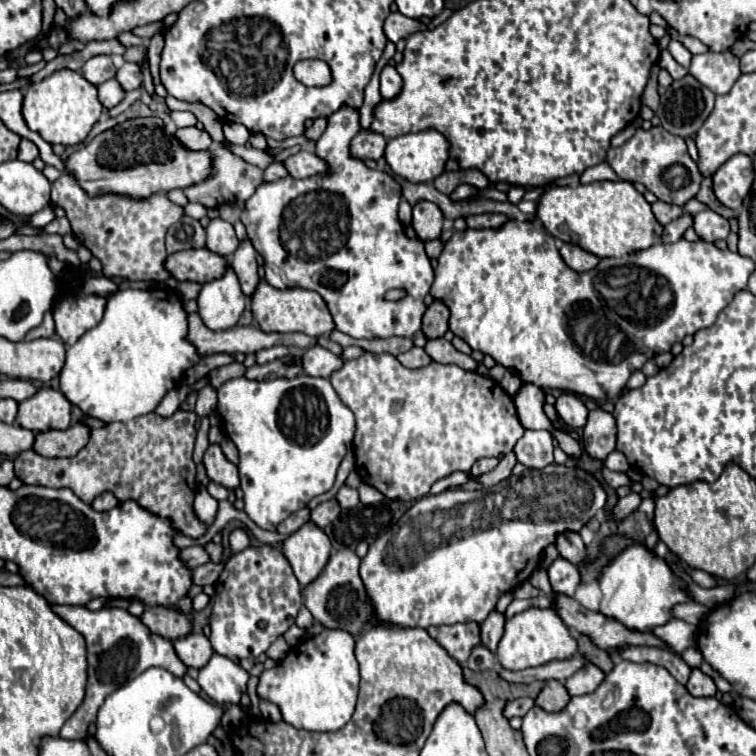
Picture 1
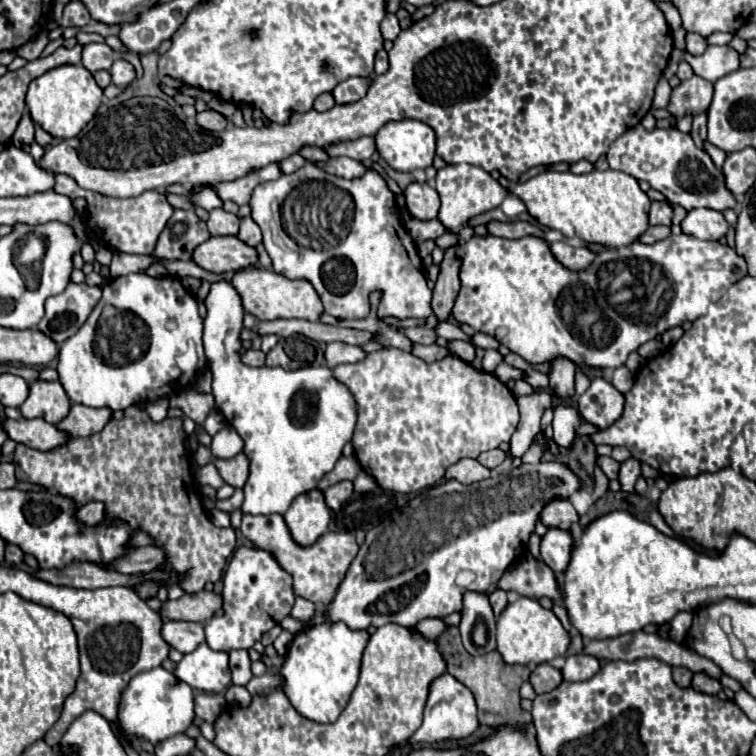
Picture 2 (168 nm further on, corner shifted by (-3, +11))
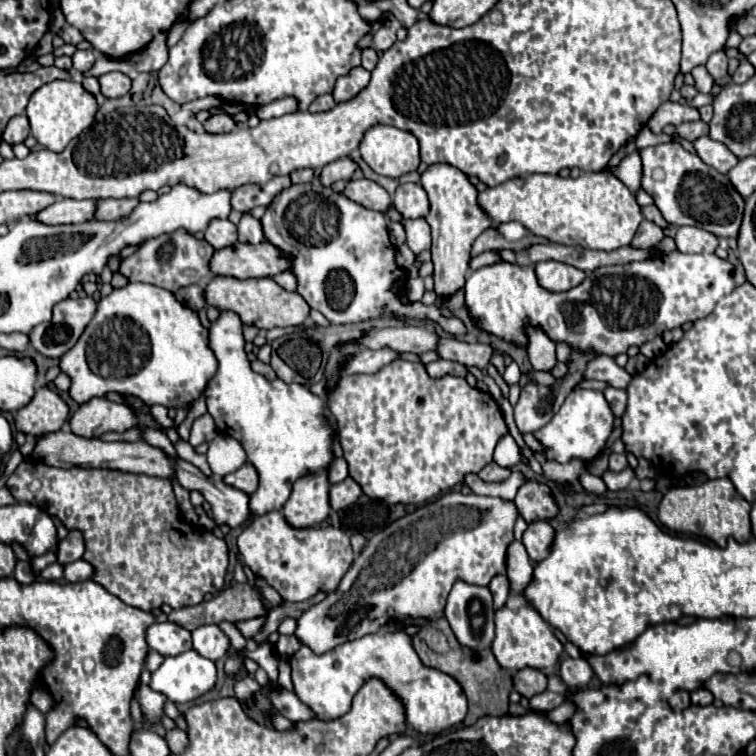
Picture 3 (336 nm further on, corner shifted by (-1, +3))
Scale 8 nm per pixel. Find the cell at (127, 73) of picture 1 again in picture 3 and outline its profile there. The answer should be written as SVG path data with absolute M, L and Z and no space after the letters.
M108 72L98 78L100 90L106 98L120 98L130 92L130 78L122 72Z

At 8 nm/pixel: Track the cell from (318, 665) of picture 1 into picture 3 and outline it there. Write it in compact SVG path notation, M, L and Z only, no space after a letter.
M376 632L326 652L314 654L310 648L300 648L292 658L292 684L296 696L310 706L320 720L336 720L350 710L354 694L366 680L382 680L398 700L402 700L406 722L420 734L438 734L446 728L462 724L466 716L466 696L462 686L448 674L424 666L412 648L410 636L404 632Z

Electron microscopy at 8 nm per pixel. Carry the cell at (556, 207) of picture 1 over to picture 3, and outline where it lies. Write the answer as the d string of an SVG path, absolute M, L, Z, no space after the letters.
M606 168L600 172L584 172L578 178L562 178L558 174L530 174L524 178L506 180L494 188L486 188L478 194L478 206L490 216L492 222L520 222L532 234L546 238L552 244L582 246L590 250L616 250L628 246L642 222L642 212L632 192Z

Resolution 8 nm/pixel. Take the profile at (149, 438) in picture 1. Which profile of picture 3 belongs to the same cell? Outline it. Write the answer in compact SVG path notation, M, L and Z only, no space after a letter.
M26 460L8 478L6 488L12 492L16 502L28 502L44 508L48 516L56 516L68 530L78 530L84 538L82 560L94 566L92 580L130 606L146 612L164 604L170 604L172 608L194 606L200 604L206 594L216 594L224 586L224 576L228 570L226 542L216 538L212 532L192 530L180 520L180 510L170 480L102 468L64 470L38 460Z

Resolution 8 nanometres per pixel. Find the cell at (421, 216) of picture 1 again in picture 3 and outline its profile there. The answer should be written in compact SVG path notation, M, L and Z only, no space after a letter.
M400 184L394 192L394 208L404 218L424 218L430 210L428 196L420 184Z

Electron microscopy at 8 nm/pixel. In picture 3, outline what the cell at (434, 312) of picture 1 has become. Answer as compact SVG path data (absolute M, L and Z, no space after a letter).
M432 164L426 172L420 174L420 184L428 194L430 212L426 222L432 228L432 264L434 264L434 292L438 294L438 302L446 296L454 294L464 286L466 272L470 270L470 248L472 242L490 228L492 220L484 214L484 210L476 202L476 188L468 182L466 174L450 164Z

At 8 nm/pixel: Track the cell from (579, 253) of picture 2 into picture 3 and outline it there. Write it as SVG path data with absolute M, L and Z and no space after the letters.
M538 262L536 268L536 278L538 278L538 284L542 288L546 288L548 292L566 292L574 286L578 286L586 274L574 266L568 266L568 264L562 264L562 262Z

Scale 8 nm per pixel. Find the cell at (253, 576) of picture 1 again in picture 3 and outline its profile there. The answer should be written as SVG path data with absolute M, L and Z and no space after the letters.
M200 626L192 630L192 648L208 660L218 660L228 652L230 640L218 626Z

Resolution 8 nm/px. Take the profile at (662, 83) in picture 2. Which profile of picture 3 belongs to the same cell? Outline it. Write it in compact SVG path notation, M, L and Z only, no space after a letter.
M664 102L654 116L648 120L648 128L654 134L660 134L666 124L682 124L682 122L697 121L700 118L699 111L696 108L690 108L688 104L676 104L676 102Z

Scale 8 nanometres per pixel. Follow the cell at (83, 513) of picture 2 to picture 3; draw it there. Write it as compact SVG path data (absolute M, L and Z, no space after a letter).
M68 532L68 536L64 540L58 542L58 564L66 566L70 562L80 560L84 554L84 540L80 532Z

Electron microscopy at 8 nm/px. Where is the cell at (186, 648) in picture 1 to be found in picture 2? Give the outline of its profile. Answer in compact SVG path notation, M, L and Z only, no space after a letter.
M164 622L162 638L178 652L194 652L204 640L204 628L198 622Z

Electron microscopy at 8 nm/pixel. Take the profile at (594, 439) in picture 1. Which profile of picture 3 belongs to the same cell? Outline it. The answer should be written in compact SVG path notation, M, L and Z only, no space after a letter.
M608 386L604 390L604 396L606 396L606 400L608 400L608 404L610 404L612 412L614 412L614 416L620 418L624 414L624 410L626 410L626 392L620 390L620 388Z

